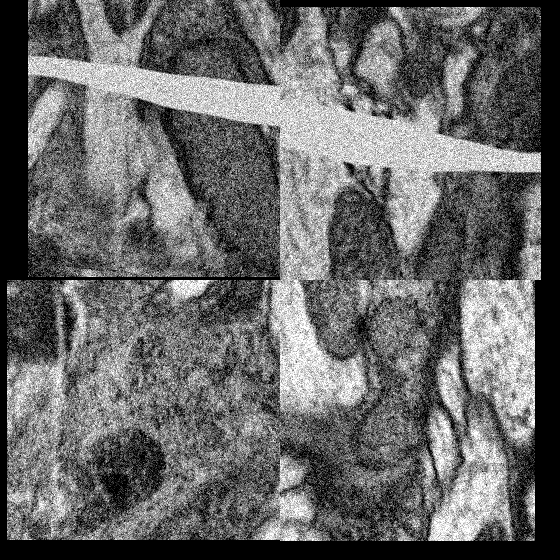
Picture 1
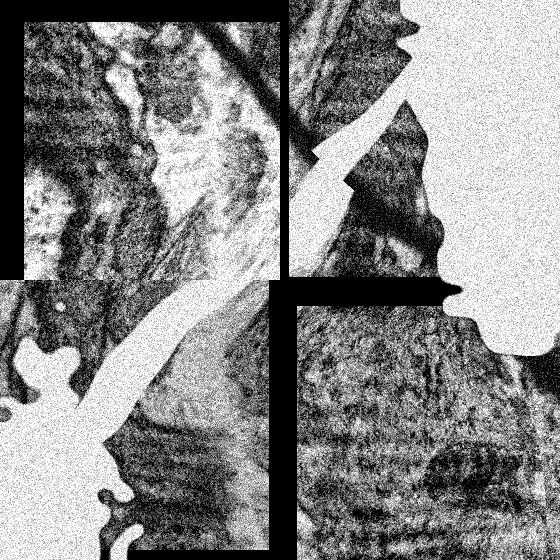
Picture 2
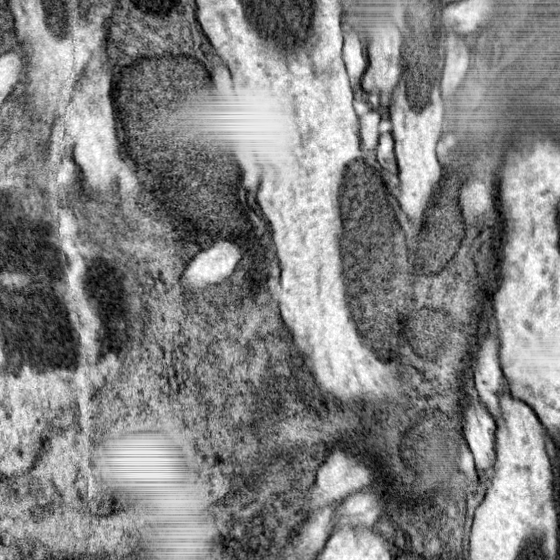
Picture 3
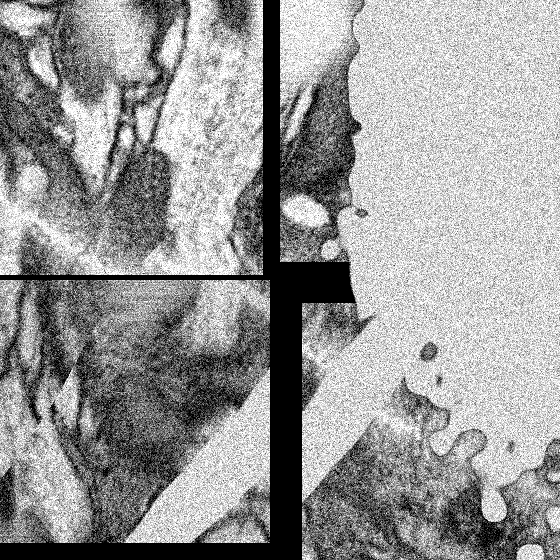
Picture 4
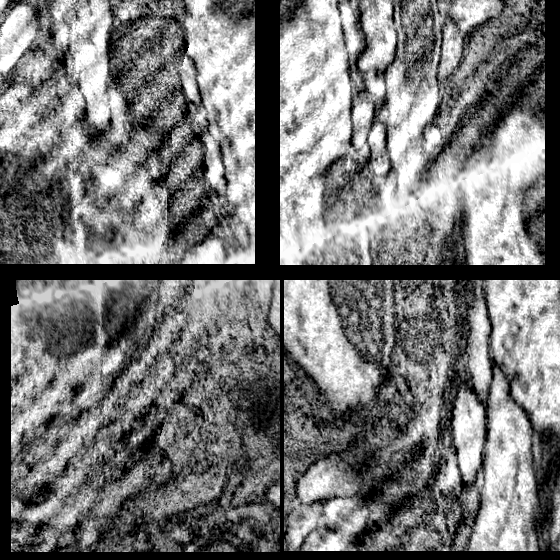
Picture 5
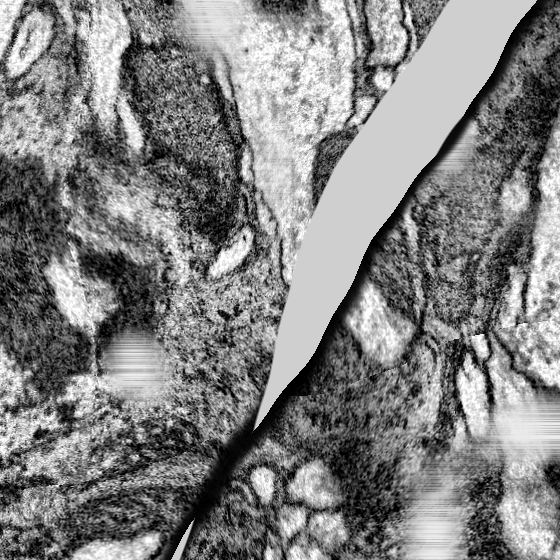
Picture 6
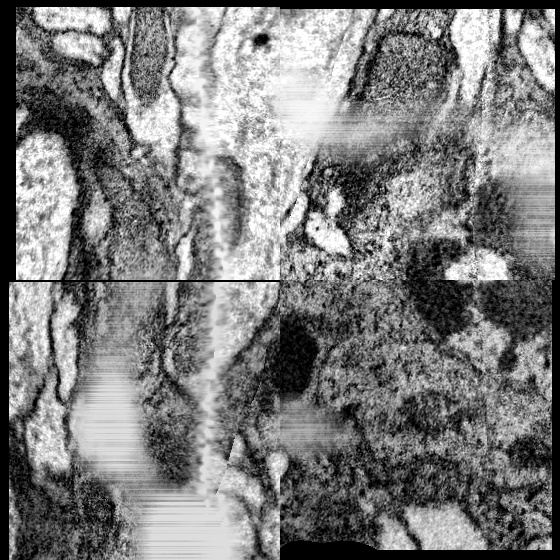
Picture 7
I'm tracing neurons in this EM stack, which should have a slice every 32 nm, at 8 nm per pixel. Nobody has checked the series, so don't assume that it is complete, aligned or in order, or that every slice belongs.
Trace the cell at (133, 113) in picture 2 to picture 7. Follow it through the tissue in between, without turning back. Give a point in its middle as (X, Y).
(112, 68)

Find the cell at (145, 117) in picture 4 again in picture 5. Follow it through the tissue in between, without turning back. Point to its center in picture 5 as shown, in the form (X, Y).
(363, 115)

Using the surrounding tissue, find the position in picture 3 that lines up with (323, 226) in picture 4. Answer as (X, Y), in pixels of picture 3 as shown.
(195, 279)

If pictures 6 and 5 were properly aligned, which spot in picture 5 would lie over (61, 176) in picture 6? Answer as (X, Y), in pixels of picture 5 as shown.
(70, 167)

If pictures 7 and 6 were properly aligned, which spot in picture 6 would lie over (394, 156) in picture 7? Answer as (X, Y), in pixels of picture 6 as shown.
(180, 175)

